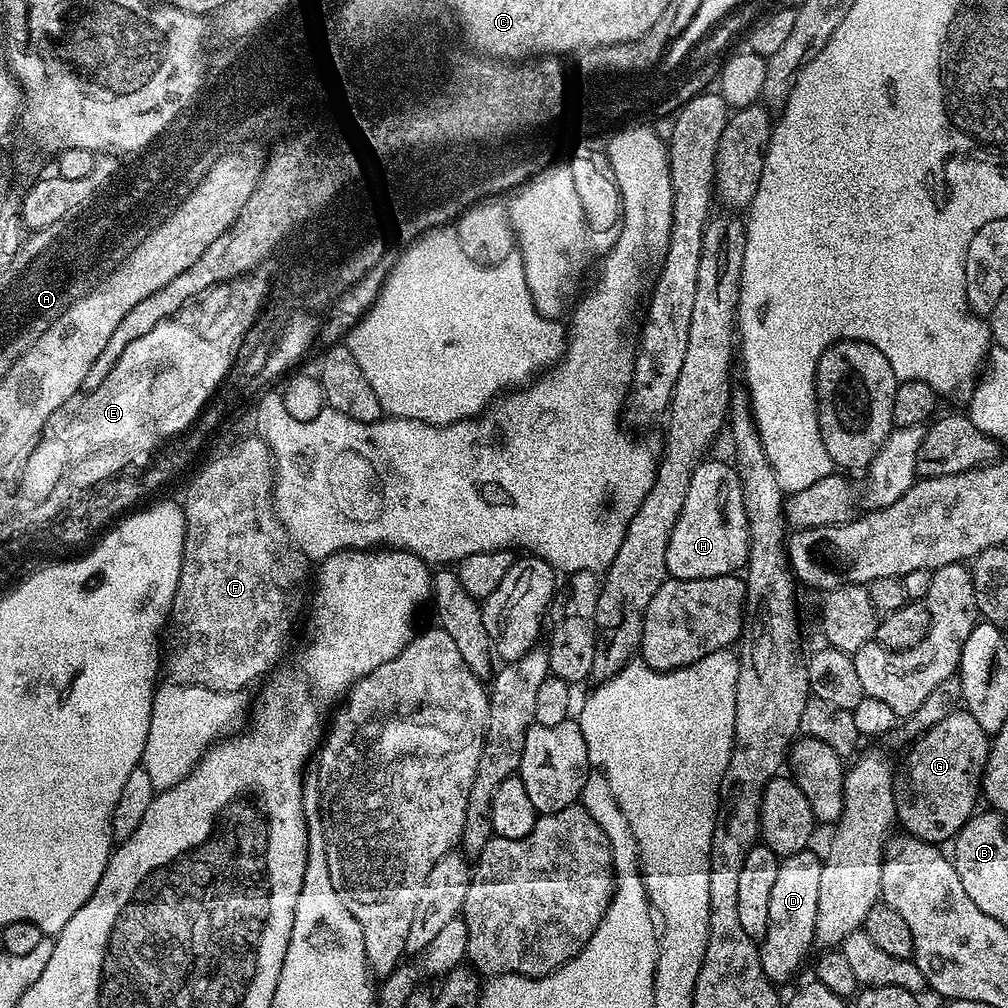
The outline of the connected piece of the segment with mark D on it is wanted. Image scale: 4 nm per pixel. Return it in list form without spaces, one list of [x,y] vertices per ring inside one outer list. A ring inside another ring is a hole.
[[[812,850],[786,856],[778,866],[778,882],[770,889],[770,919],[766,934],[759,941],[760,961],[766,978],[783,986],[814,948],[818,918],[818,885],[822,878],[822,860]]]

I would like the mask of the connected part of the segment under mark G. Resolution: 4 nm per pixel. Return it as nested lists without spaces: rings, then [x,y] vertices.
[[[954,710],[938,726],[926,730],[917,736],[914,743],[907,749],[908,757],[904,765],[899,765],[896,772],[896,819],[899,827],[907,835],[918,838],[927,844],[944,846],[944,843],[955,838],[971,816],[977,811],[976,799],[982,796],[982,781],[984,778],[984,767],[988,761],[988,749],[990,747],[989,733],[974,722],[974,718],[966,710]]]

